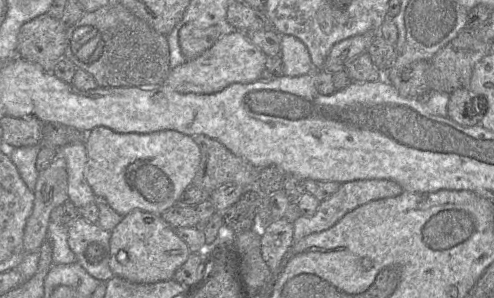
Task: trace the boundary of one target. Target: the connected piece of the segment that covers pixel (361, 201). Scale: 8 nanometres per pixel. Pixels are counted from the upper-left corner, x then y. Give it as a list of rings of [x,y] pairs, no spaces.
[[[363,179],[340,184],[338,190],[328,199],[320,202],[317,212],[306,217],[301,215],[292,224],[294,244],[304,237],[327,230],[343,216],[370,201],[396,197],[403,192],[393,180]]]

